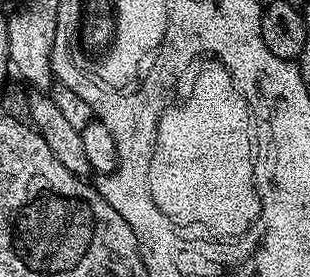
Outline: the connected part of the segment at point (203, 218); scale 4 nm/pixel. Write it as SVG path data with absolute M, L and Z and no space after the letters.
M219 62L207 63L195 76L190 95L158 120L148 188L156 208L182 237L224 242L248 233L260 212L254 185L252 115L229 72Z

